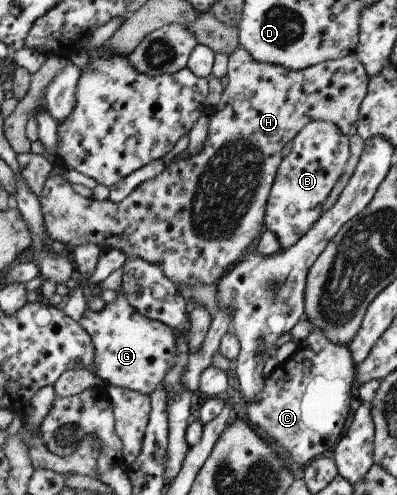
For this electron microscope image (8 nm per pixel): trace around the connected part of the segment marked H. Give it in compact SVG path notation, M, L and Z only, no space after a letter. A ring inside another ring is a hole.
M241 45L233 49L233 52L229 53L227 59L227 84L223 88L221 96L219 96L219 102L209 110L209 122L207 126L207 136L205 136L205 142L203 142L203 148L201 152L197 154L191 154L187 158L181 158L181 160L170 160L164 165L164 169L158 174L153 176L149 180L145 180L134 188L121 202L109 202L107 199L103 201L94 200L92 197L84 198L79 194L76 194L71 189L70 184L60 176L54 176L53 178L47 177L45 184L43 184L43 190L41 191L40 209L42 210L42 219L46 234L51 240L57 240L68 248L74 248L76 246L83 246L83 244L96 244L101 250L116 248L121 250L127 258L140 258L149 264L156 264L160 266L162 273L175 284L183 284L183 286L197 286L197 284L216 284L217 280L221 278L234 264L237 264L237 260L244 255L244 253L250 250L258 236L262 233L264 228L264 210L265 203L267 202L268 192L271 188L273 178L277 172L277 167L283 158L281 158L281 148L285 143L289 142L294 136L297 136L297 132L313 121L325 121L329 124L335 124L341 134L345 136L352 136L356 133L356 124L358 117L358 110L366 93L366 86L369 77L365 74L365 69L361 66L361 62L357 60L354 53L347 56L335 59L322 61L319 64L304 68L303 70L290 71L285 70L282 66L274 64L267 64L261 62L255 62L248 52L245 52Z

